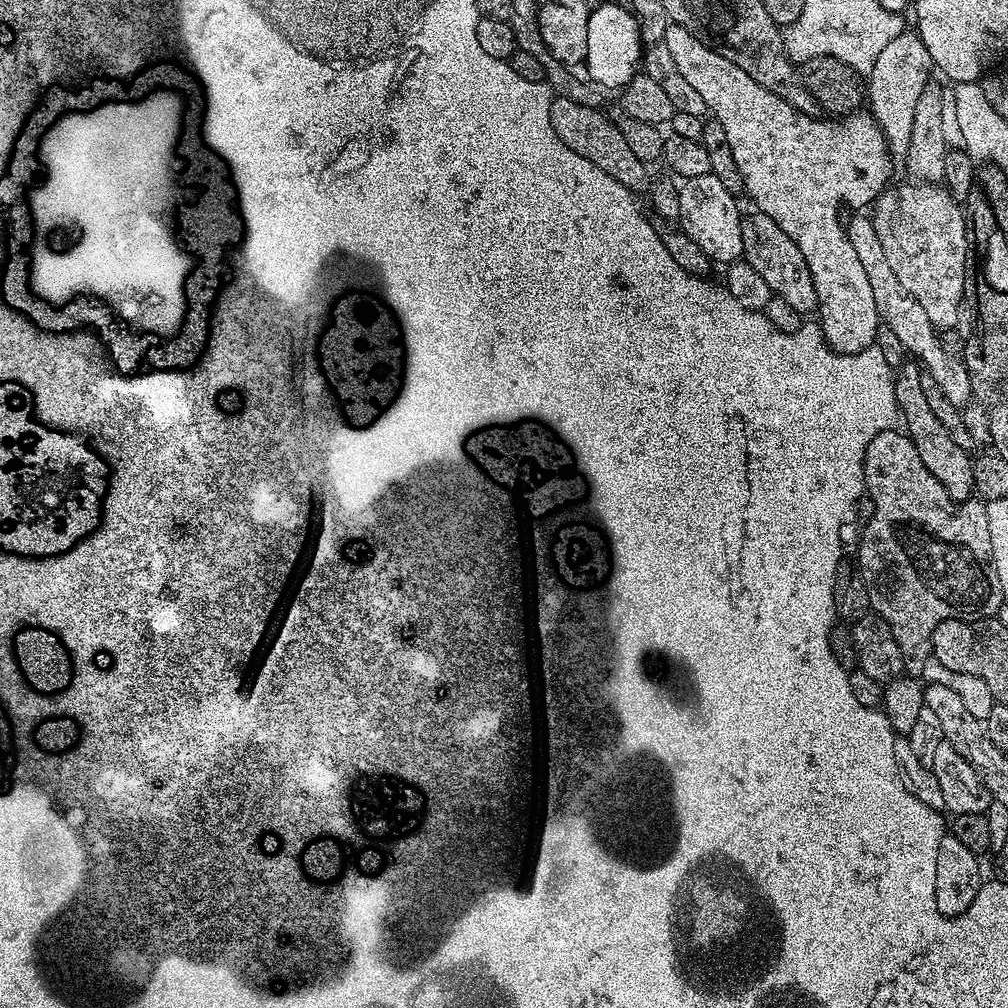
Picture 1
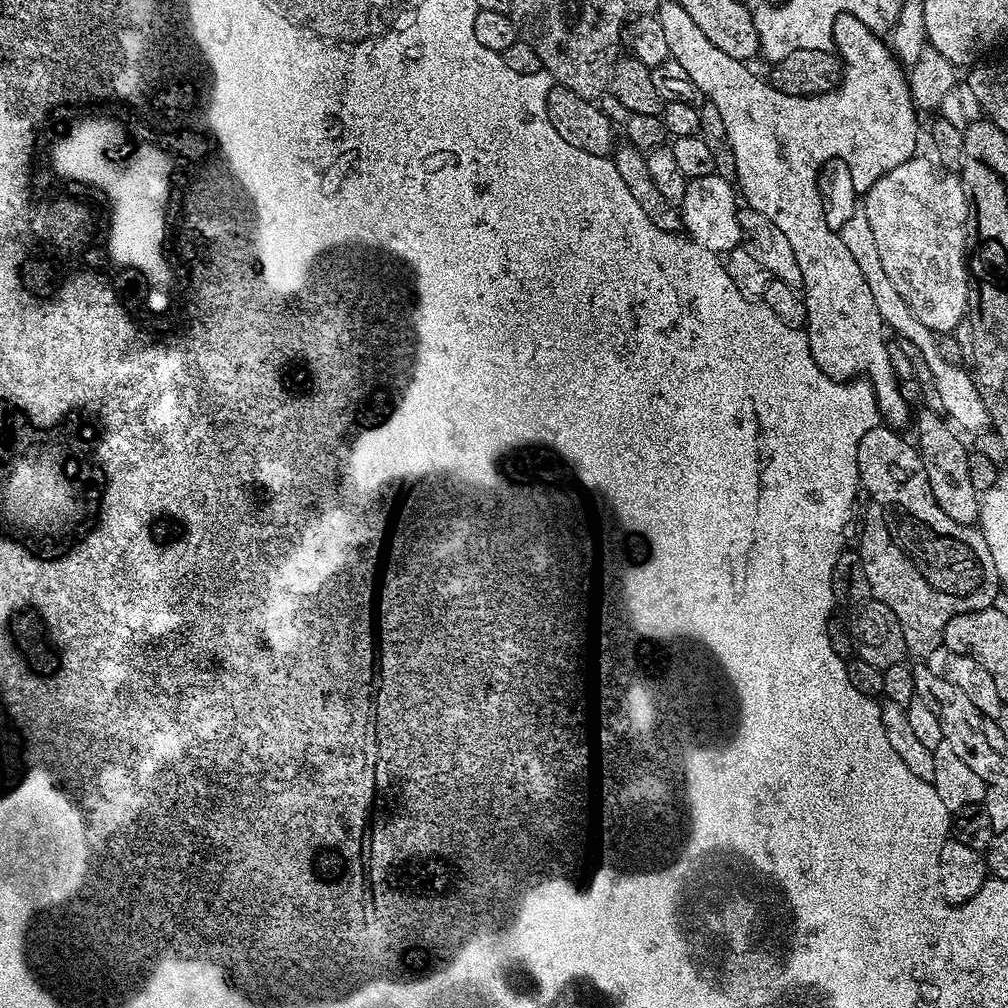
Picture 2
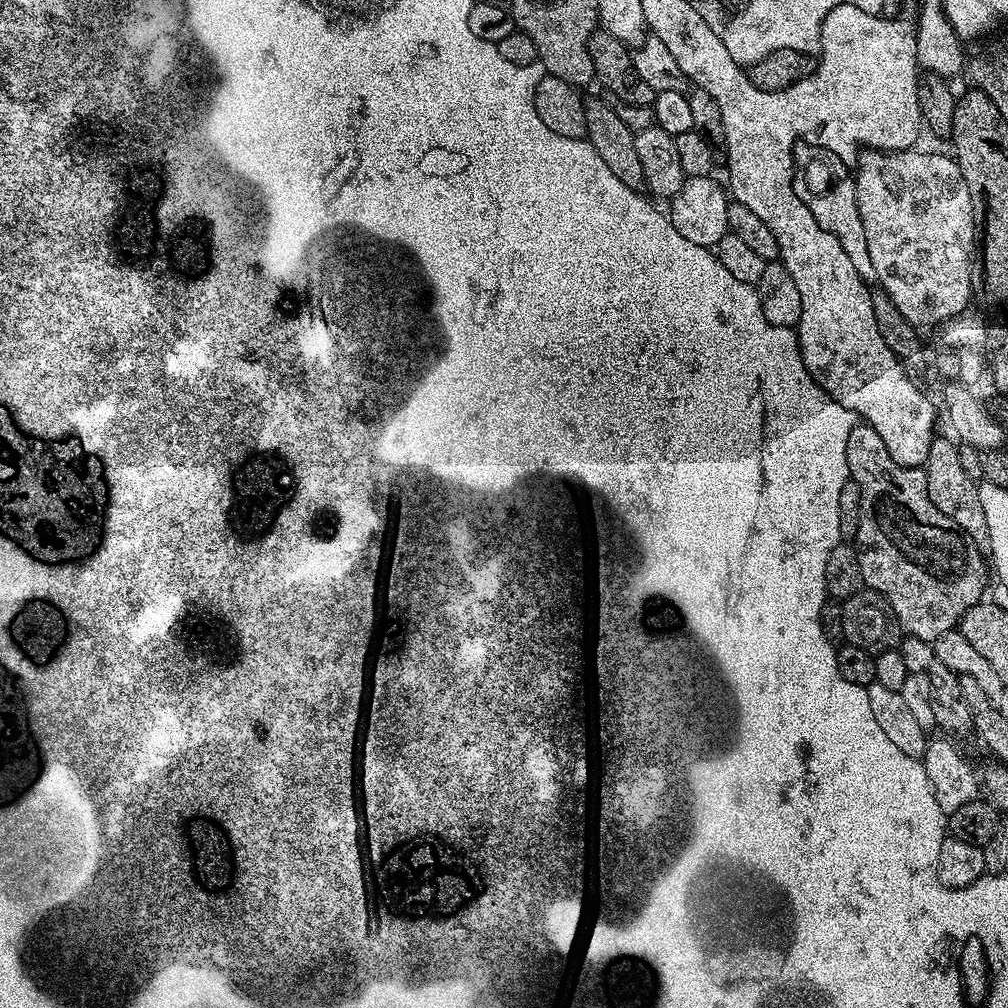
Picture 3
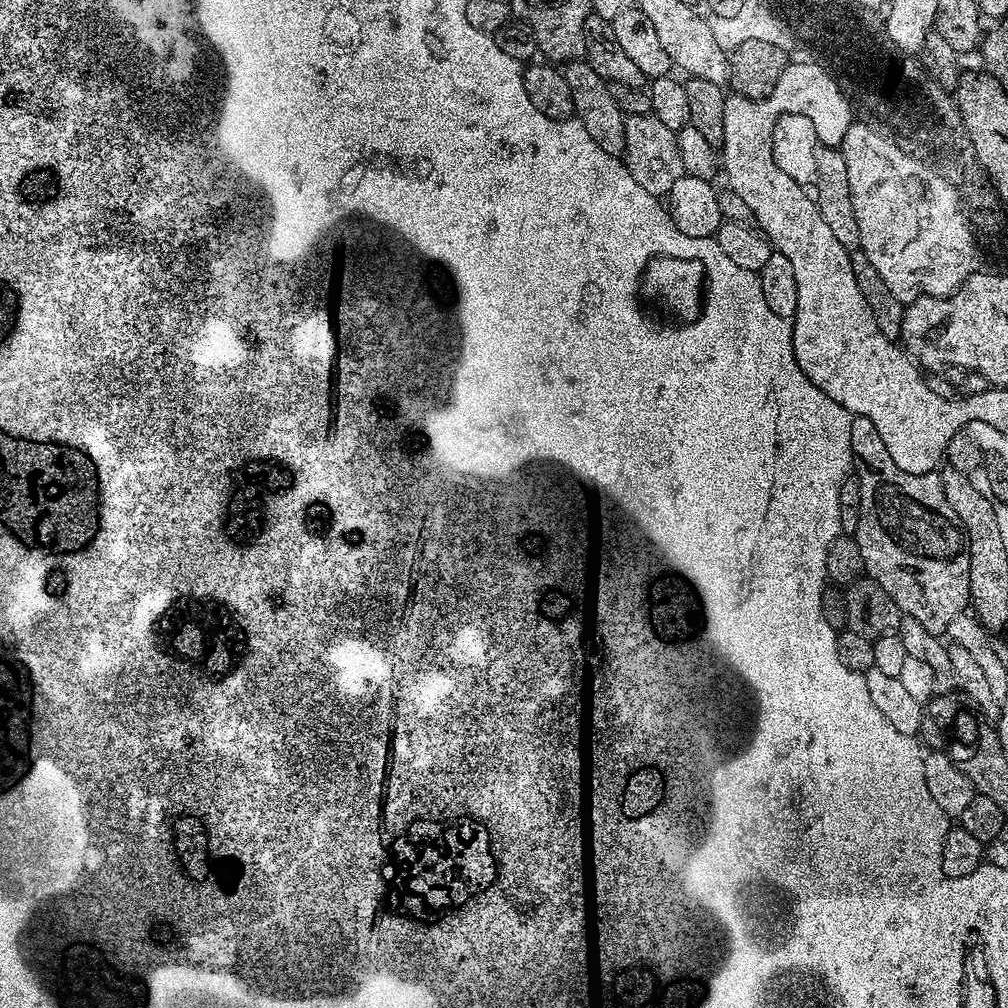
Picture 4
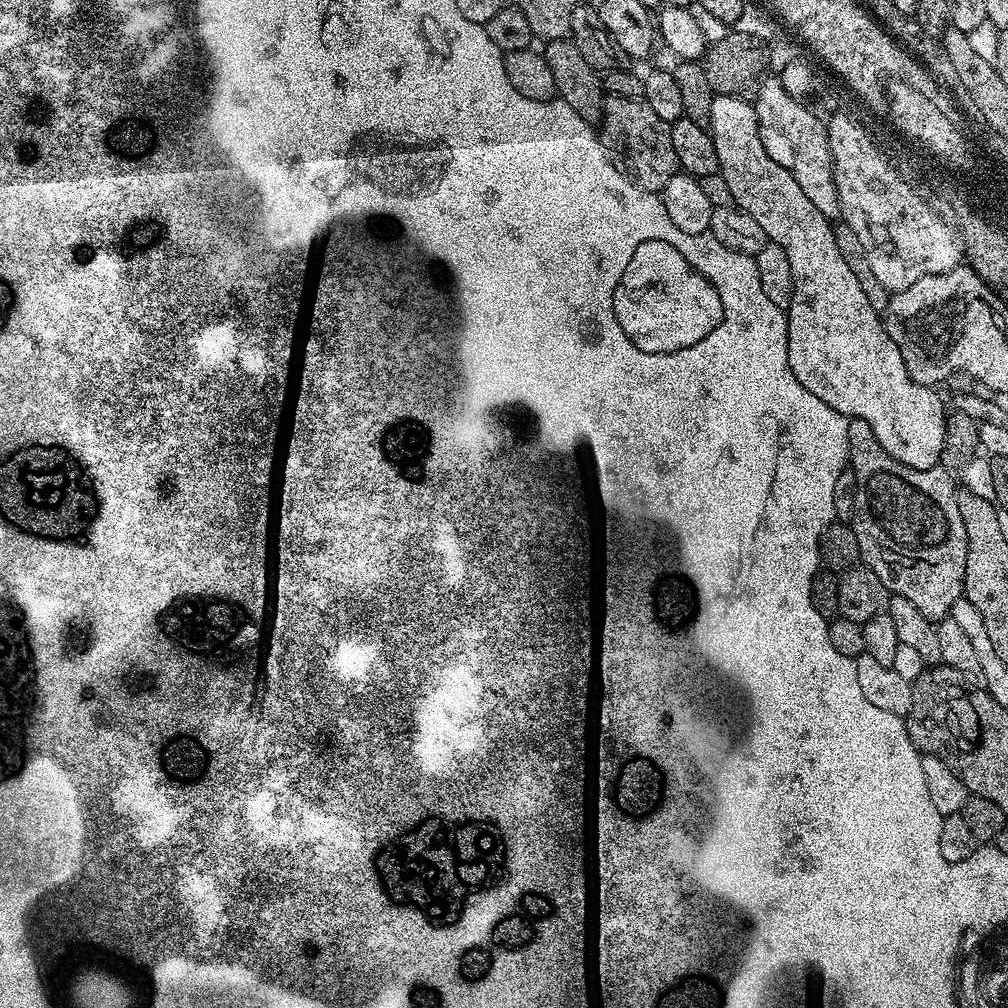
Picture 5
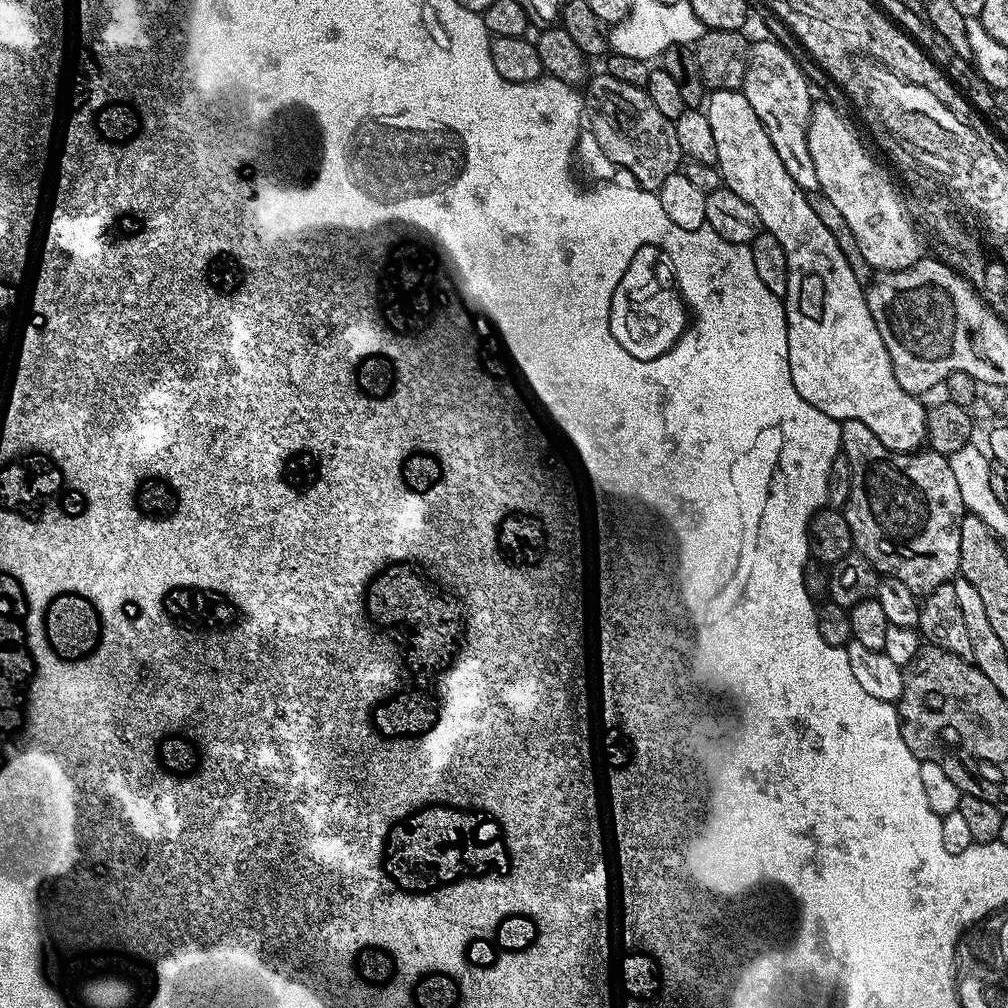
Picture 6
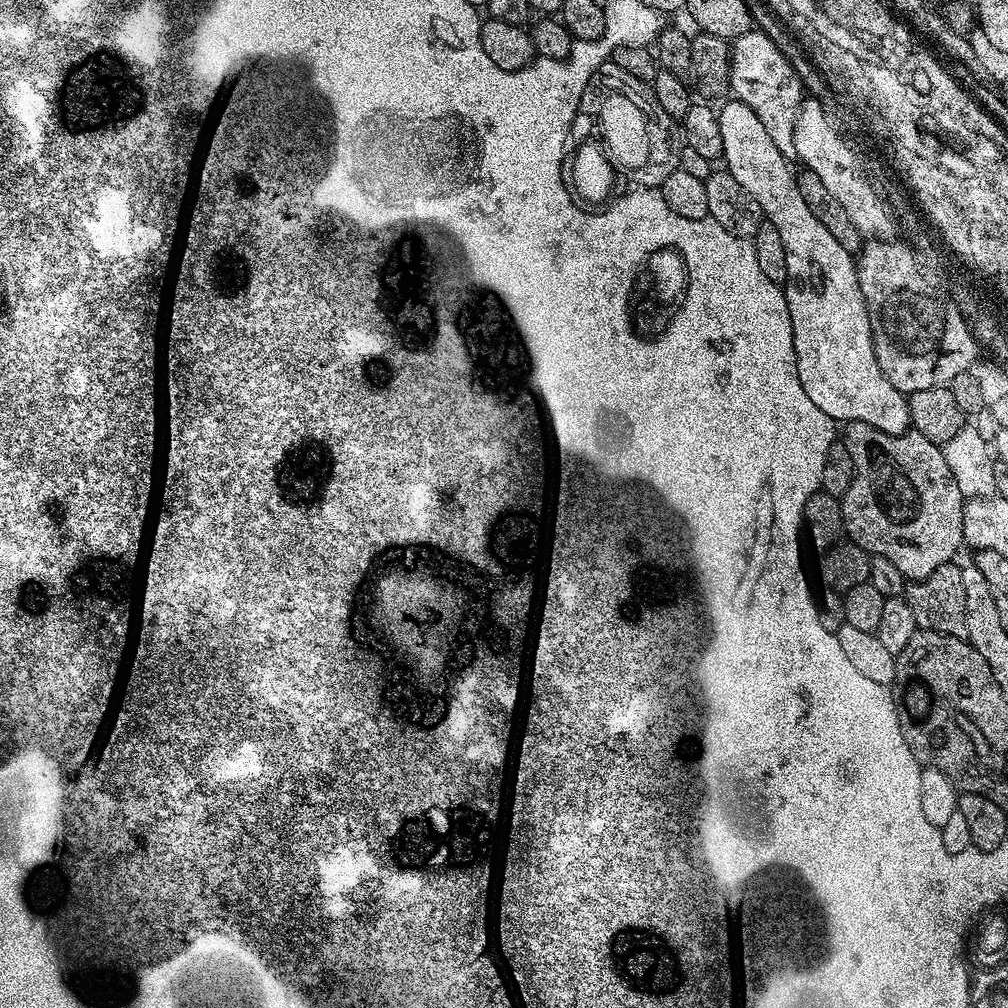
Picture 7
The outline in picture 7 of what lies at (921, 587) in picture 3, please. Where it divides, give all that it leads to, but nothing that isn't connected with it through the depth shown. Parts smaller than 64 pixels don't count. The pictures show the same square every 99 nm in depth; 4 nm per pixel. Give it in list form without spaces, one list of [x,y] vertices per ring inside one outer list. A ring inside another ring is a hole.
[[[857,420],[843,425],[842,442],[852,459],[852,481],[840,500],[847,539],[872,556],[894,562],[908,582],[925,580],[938,566],[953,563],[956,551],[964,544],[966,498],[950,474],[950,466],[946,466],[943,447],[915,430],[895,436]]]

